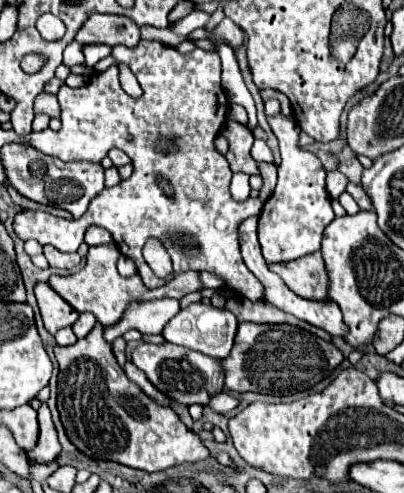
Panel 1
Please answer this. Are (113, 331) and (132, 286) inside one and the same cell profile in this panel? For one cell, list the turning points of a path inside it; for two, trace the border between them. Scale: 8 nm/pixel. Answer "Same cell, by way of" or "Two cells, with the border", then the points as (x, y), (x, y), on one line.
Two cells, with the border (104, 327), (114, 325), (115, 322), (120, 321), (126, 307), (132, 301), (151, 301), (163, 298), (179, 300)

